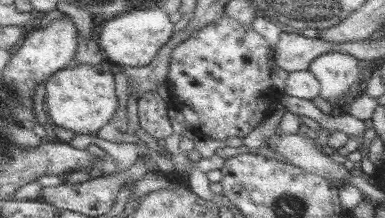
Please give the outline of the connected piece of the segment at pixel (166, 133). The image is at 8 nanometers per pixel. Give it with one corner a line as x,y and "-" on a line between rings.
158,93
142,94
137,100
141,129
157,139
166,139
172,134
168,119
168,105

